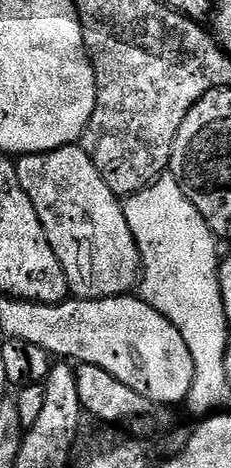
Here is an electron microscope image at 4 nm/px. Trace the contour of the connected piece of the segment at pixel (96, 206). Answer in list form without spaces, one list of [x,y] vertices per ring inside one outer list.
[[[75,144],[50,150],[46,154],[23,154],[17,159],[16,165],[20,188],[28,192],[28,200],[32,200],[36,216],[40,216],[44,236],[48,236],[48,244],[52,244],[52,252],[56,252],[56,260],[60,260],[64,268],[70,294],[76,298],[120,298],[129,295],[133,291],[130,289],[139,285],[142,257],[132,236],[132,228],[128,228],[119,195],[104,184],[104,176],[100,176],[85,149]]]

